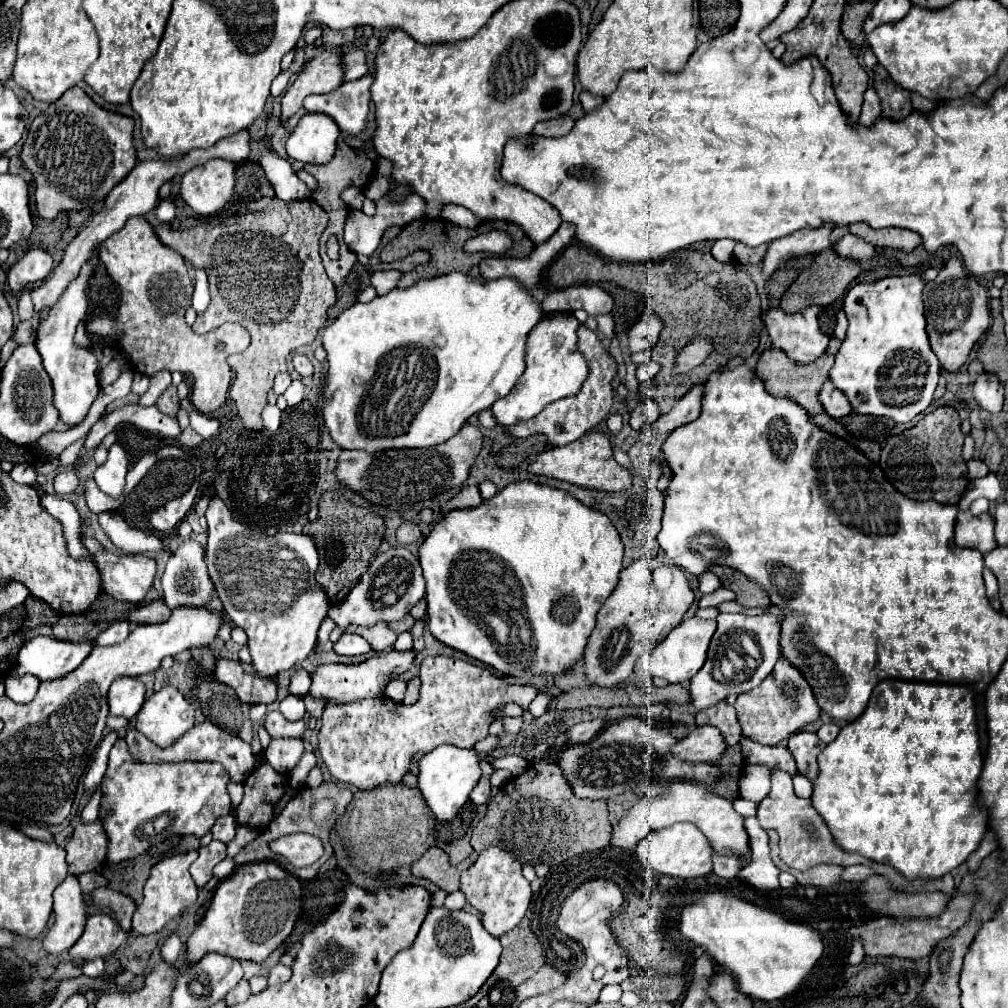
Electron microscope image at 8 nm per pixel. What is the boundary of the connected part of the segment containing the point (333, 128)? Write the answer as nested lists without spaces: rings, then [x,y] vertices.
[[[307,112],[287,140],[287,154],[301,164],[325,164],[333,158],[339,126],[327,114]]]

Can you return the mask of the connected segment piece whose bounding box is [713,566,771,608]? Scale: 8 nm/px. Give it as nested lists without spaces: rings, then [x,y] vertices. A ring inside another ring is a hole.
[[[713,566],[713,572],[721,578],[721,582],[729,588],[735,590],[737,594],[737,602],[745,608],[755,608],[755,606],[767,606],[771,604],[769,594],[753,580],[745,578],[743,574],[731,570],[731,568],[723,568],[723,566]]]

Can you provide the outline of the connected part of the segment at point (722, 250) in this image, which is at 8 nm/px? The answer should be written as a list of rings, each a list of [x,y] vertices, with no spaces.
[[[717,240],[711,248],[711,254],[717,262],[729,262],[733,256],[733,246],[735,246],[735,240]]]

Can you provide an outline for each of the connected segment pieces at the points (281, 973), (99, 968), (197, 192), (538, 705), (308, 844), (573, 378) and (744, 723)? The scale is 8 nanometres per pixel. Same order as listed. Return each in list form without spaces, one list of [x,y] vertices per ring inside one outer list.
[[[277,964],[273,970],[271,970],[271,974],[269,974],[269,984],[283,984],[283,982],[287,982],[289,978],[291,978],[291,970],[287,968],[287,966],[283,966],[283,964]]]
[[[103,958],[85,960],[85,962],[81,964],[81,970],[83,970],[83,974],[85,974],[85,976],[89,976],[89,978],[97,978],[97,974],[101,974],[101,972],[103,972],[103,968],[105,968],[105,964],[103,964]]]
[[[209,160],[189,170],[181,180],[181,198],[199,214],[219,212],[235,188],[235,166],[225,160]]]
[[[537,696],[531,704],[529,704],[529,712],[535,716],[535,718],[539,718],[545,710],[547,710],[547,702],[549,702],[549,698],[547,696]]]
[[[289,834],[289,836],[277,838],[277,840],[273,840],[271,848],[273,848],[273,852],[285,856],[297,868],[317,862],[323,854],[321,840],[317,840],[315,836],[309,836],[309,834]]]
[[[551,314],[547,316],[529,336],[527,342],[527,368],[517,380],[509,396],[497,400],[491,410],[497,418],[497,424],[503,428],[515,426],[523,420],[537,416],[549,402],[573,396],[581,390],[587,378],[587,362],[577,348],[577,318],[573,314]]]
[[[783,656],[777,660],[773,668],[773,678],[769,674],[757,688],[737,696],[735,710],[741,724],[741,736],[753,742],[771,744],[771,746],[781,744],[791,734],[815,722],[821,714],[821,708],[813,696],[811,684],[805,680],[801,670],[795,668],[791,662],[787,662]]]

